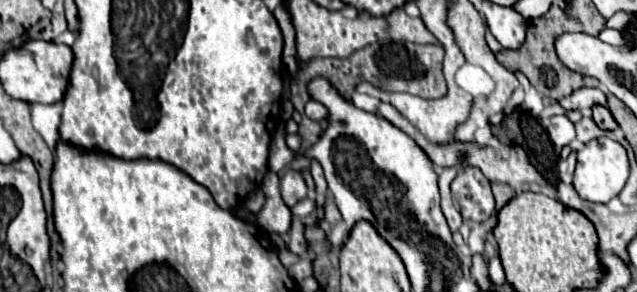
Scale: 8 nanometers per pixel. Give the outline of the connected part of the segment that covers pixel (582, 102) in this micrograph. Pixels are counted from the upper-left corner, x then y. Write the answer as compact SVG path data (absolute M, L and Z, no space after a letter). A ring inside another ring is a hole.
M580 88L576 92L572 92L570 96L560 98L558 104L565 110L584 110L584 108L592 108L596 104L606 106L606 94L600 88Z

